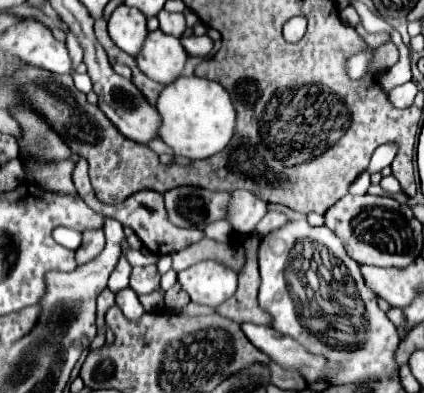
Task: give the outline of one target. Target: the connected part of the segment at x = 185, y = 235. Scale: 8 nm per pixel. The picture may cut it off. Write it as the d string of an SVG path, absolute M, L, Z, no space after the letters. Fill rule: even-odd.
M81 158L77 164L75 164L75 170L73 170L73 182L75 182L75 188L79 192L79 196L83 198L83 202L103 214L103 216L109 216L109 218L115 218L119 220L123 226L129 226L137 236L139 240L143 242L143 246L153 252L153 254L171 254L171 252L177 252L181 248L187 248L195 242L199 242L205 234L201 230L191 230L191 228L177 228L173 226L169 220L167 220L167 212L165 212L165 206L163 206L163 196L159 192L153 192L153 190L141 190L133 196L129 196L127 200L115 204L115 206L109 206L109 204L103 204L99 202L99 198L95 196L95 190L91 186L91 180L89 180L89 166L87 166L87 160Z

